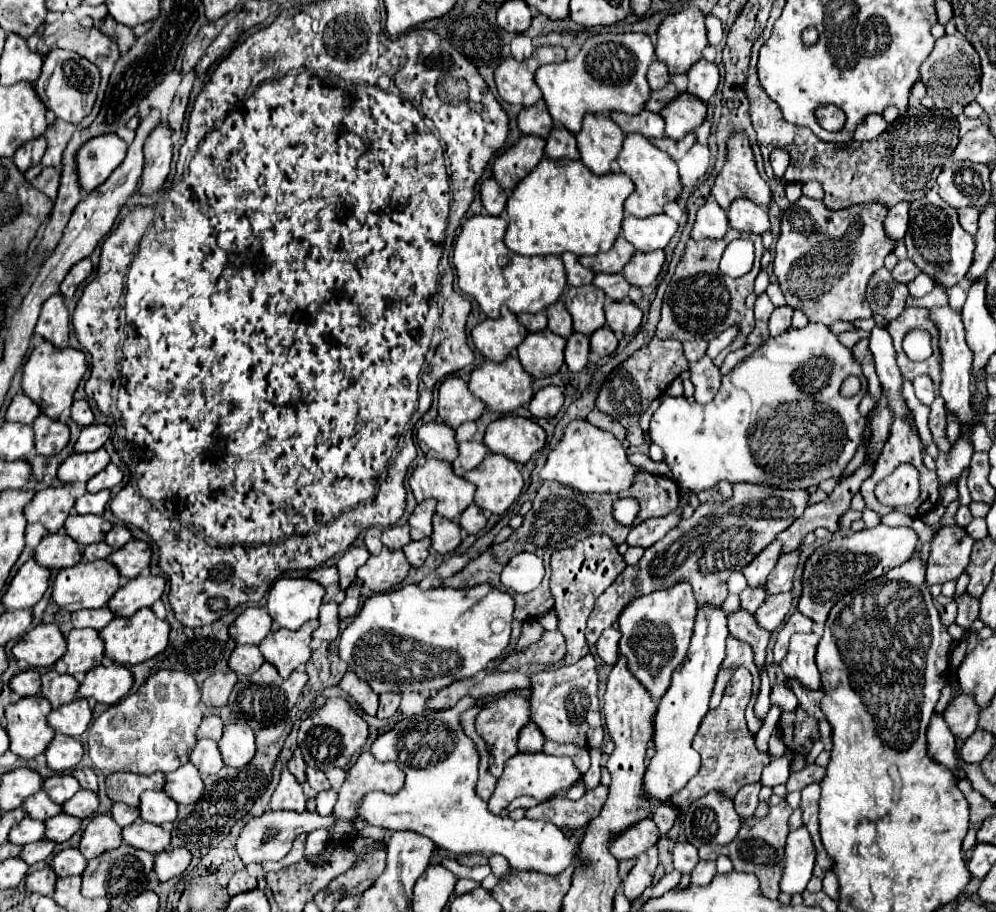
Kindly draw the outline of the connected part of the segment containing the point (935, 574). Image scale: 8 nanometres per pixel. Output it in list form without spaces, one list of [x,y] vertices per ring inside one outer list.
[[[959,526],[939,528],[931,542],[929,566],[926,568],[926,582],[945,584],[947,580],[959,578],[959,574],[967,568],[969,556],[973,548],[973,538]]]

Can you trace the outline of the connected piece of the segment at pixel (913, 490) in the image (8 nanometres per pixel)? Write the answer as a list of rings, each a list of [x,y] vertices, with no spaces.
[[[909,463],[900,464],[885,480],[875,486],[875,496],[891,508],[909,506],[919,495],[919,472]]]

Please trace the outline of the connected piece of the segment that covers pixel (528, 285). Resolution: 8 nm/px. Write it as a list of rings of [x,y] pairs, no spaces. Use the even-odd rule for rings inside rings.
[[[489,214],[467,218],[461,224],[461,232],[453,248],[457,286],[465,296],[477,300],[477,304],[489,318],[501,316],[501,308],[507,308],[513,314],[543,312],[549,304],[559,300],[563,286],[567,284],[561,256],[517,256],[503,244],[505,228],[505,218]]]

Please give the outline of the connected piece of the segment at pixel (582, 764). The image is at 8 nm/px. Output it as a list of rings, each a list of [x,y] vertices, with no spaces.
[[[547,740],[543,744],[543,752],[553,754],[553,756],[569,756],[581,774],[585,774],[589,770],[589,752],[587,752],[587,748],[581,748],[577,744],[557,744],[557,742]]]

